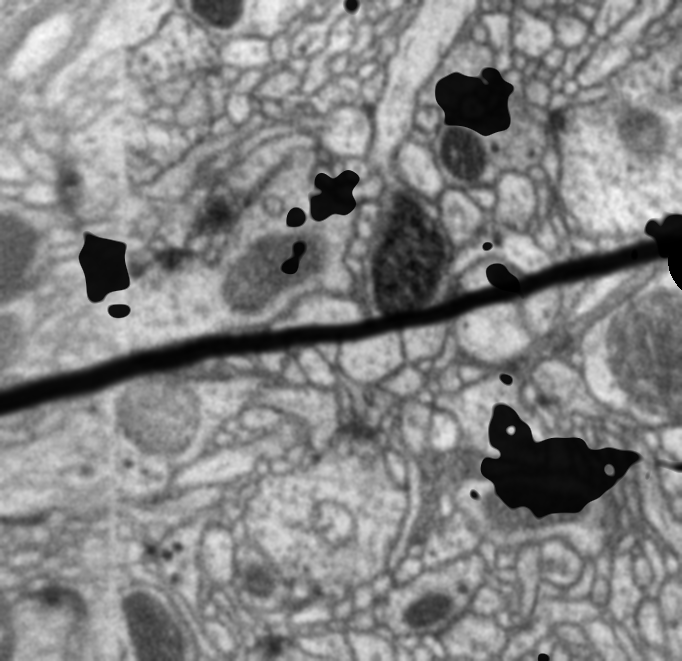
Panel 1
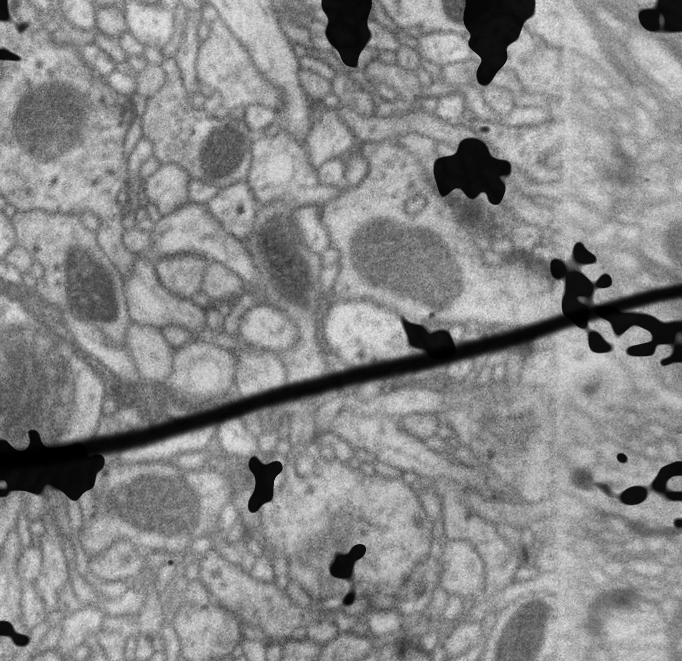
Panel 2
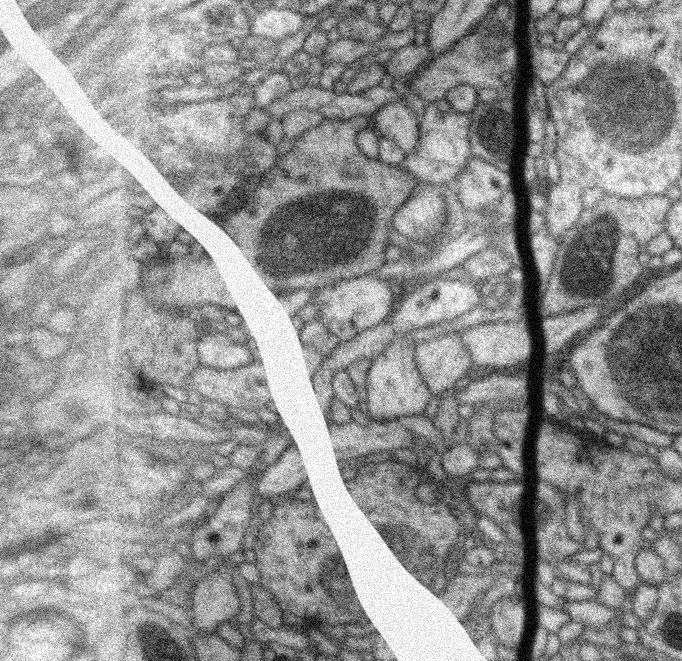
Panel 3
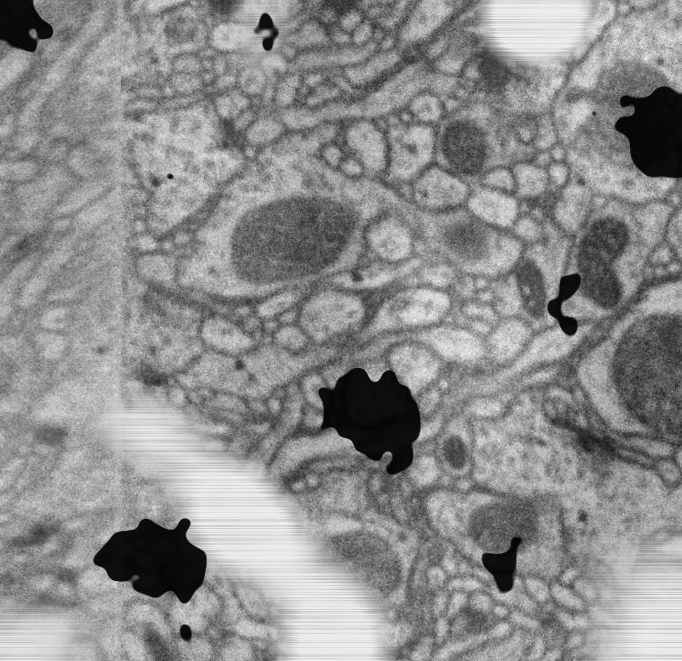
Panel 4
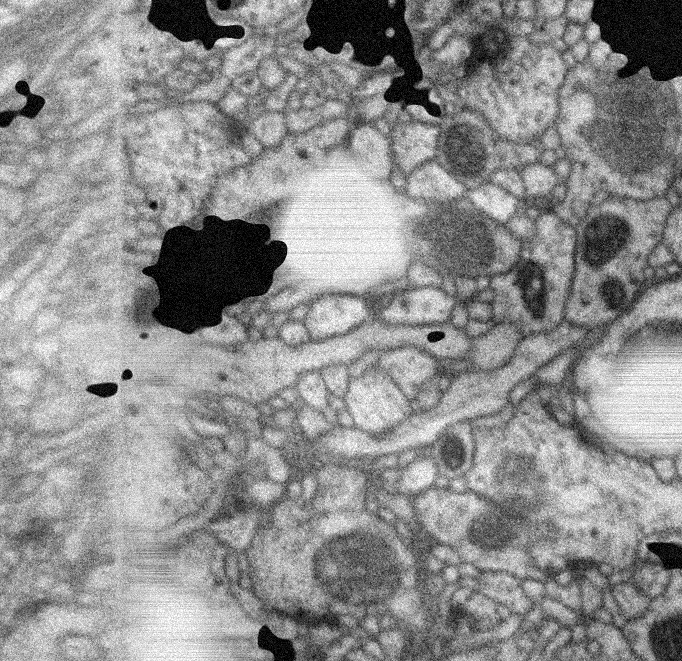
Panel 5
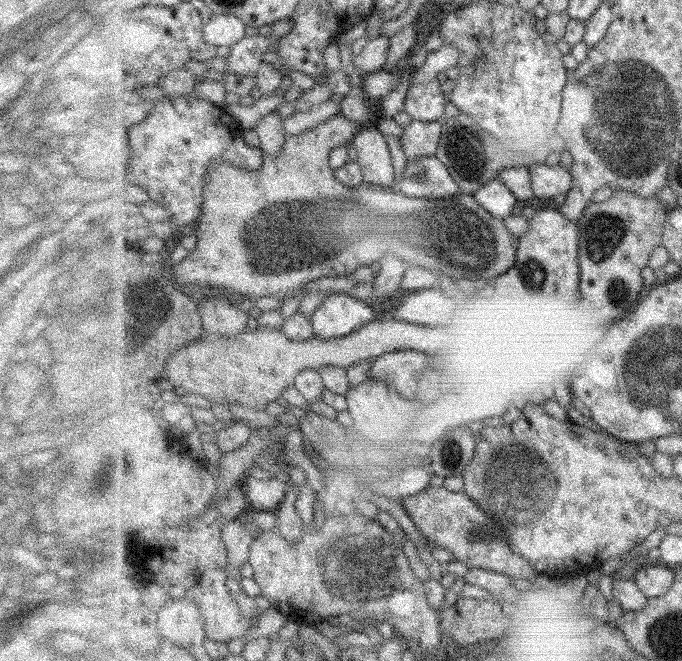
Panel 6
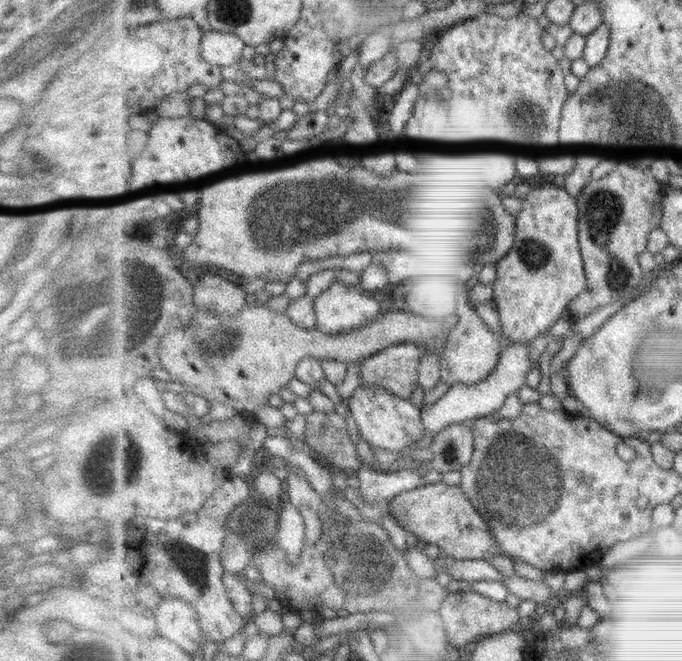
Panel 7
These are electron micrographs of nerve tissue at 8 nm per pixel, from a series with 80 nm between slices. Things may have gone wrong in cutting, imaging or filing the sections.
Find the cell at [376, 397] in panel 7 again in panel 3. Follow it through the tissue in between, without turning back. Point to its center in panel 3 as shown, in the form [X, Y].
[394, 388]

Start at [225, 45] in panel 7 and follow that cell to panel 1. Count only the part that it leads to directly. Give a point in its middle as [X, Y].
[244, 53]

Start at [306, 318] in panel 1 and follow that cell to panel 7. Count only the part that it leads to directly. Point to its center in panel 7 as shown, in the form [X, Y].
[343, 308]

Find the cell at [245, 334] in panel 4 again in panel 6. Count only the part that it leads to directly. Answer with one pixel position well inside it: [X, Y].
[220, 318]

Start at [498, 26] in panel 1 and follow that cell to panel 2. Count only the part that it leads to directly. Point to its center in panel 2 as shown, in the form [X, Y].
[185, 59]

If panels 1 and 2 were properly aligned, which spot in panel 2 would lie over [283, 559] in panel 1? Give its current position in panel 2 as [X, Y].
[390, 564]

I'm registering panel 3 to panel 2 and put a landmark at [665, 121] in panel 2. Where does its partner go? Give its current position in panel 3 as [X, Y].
[17, 109]

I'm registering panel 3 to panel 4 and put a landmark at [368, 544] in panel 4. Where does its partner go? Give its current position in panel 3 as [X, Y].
[403, 532]

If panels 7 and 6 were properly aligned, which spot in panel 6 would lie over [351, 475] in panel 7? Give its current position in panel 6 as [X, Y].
[351, 479]

